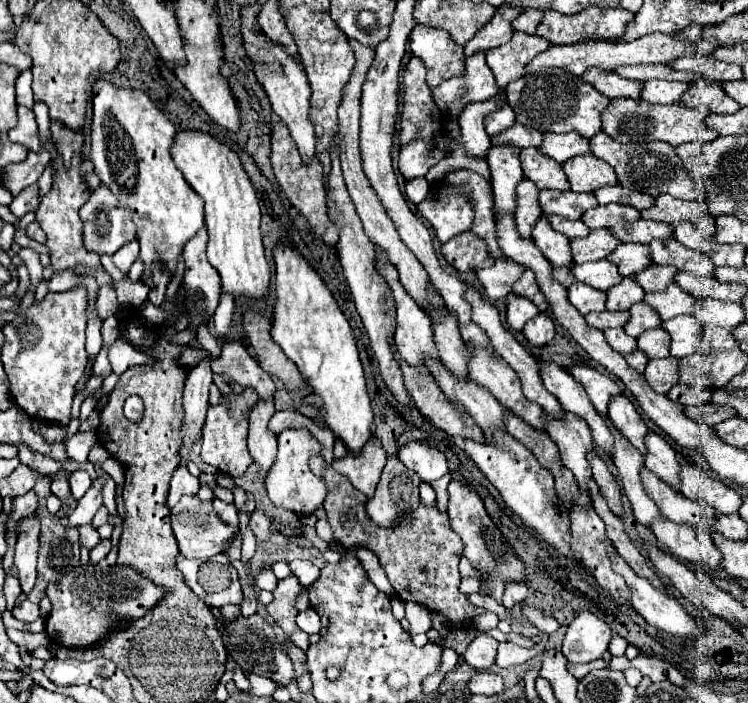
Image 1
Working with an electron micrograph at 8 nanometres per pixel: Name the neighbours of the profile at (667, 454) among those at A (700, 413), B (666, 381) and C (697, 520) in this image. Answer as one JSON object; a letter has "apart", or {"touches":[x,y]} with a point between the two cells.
{"A":"apart","B":"apart","C":{"touches":[660,478]}}

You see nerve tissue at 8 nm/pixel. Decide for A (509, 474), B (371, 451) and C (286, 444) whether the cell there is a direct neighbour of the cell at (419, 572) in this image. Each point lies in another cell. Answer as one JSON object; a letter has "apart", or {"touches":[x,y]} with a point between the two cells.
{"A":"apart","B":{"touches":[350,482]},"C":{"touches":[318,476]}}

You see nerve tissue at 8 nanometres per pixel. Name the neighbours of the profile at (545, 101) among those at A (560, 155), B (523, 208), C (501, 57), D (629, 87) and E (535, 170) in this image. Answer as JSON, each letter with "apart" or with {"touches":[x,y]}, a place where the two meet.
{"A":{"touches":[567,133]},"B":"apart","C":{"touches":[513,81]},"D":{"touches":[595,88]},"E":"apart"}

